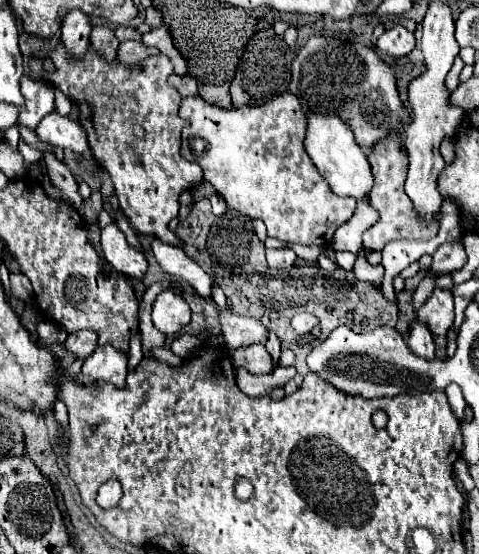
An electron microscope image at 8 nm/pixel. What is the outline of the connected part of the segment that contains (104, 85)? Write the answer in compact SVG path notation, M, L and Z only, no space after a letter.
M59 45L53 53L49 53L49 57L55 63L57 73L45 75L43 67L41 67L41 59L33 59L29 63L31 77L47 79L51 85L59 87L65 95L69 95L69 99L73 103L77 103L79 113L81 113L79 121L87 131L91 151L93 151L97 163L105 171L109 171L113 185L115 185L115 195L119 199L119 205L121 205L123 213L129 217L131 225L139 233L155 235L155 237L163 239L165 243L171 243L171 245L177 245L179 249L183 249L181 239L169 229L169 221L179 215L179 193L187 187L201 183L203 175L201 175L201 167L197 167L197 163L183 159L179 153L183 123L181 123L177 111L181 105L181 95L177 93L175 87L167 85L167 77L173 71L171 61L165 55L157 55L157 57L145 59L141 63L141 67L139 65L121 67L121 65L117 65L117 61L107 63L93 49L89 49L89 53L83 59L73 59L65 53L63 45Z

